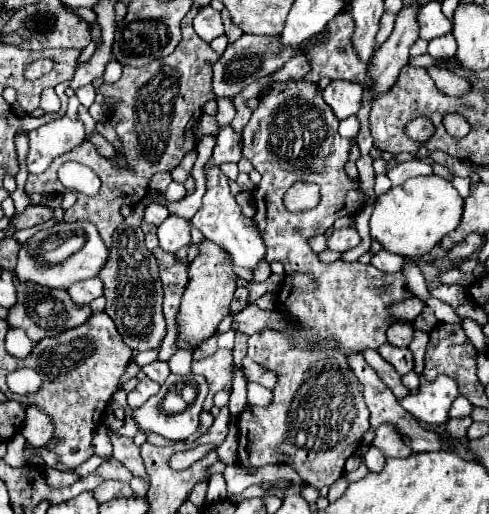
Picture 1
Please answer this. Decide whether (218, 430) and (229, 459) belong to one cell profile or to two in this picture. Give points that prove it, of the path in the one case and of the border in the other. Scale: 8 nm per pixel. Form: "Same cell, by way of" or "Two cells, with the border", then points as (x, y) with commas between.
Two cells, with the border (216, 449), (219, 448), (220, 445), (222, 445), (226, 436), (228, 435), (228, 420), (231, 417)

